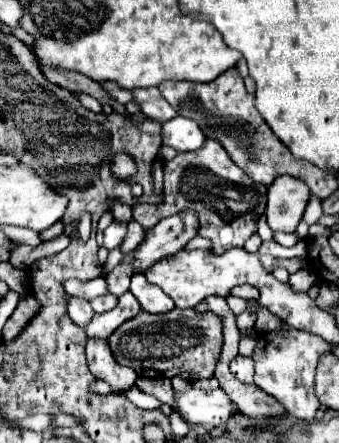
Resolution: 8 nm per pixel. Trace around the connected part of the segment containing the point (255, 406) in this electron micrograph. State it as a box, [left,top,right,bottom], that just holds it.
[215,336,287,420]

